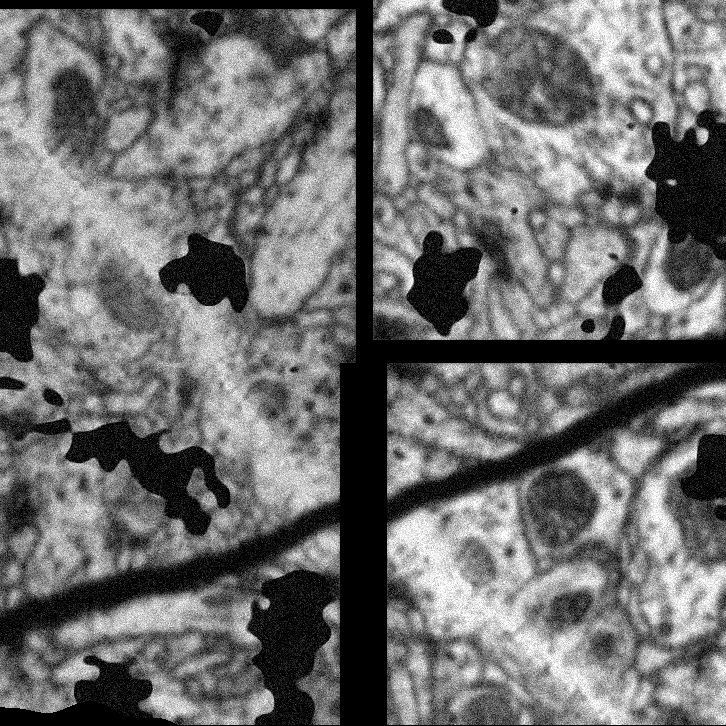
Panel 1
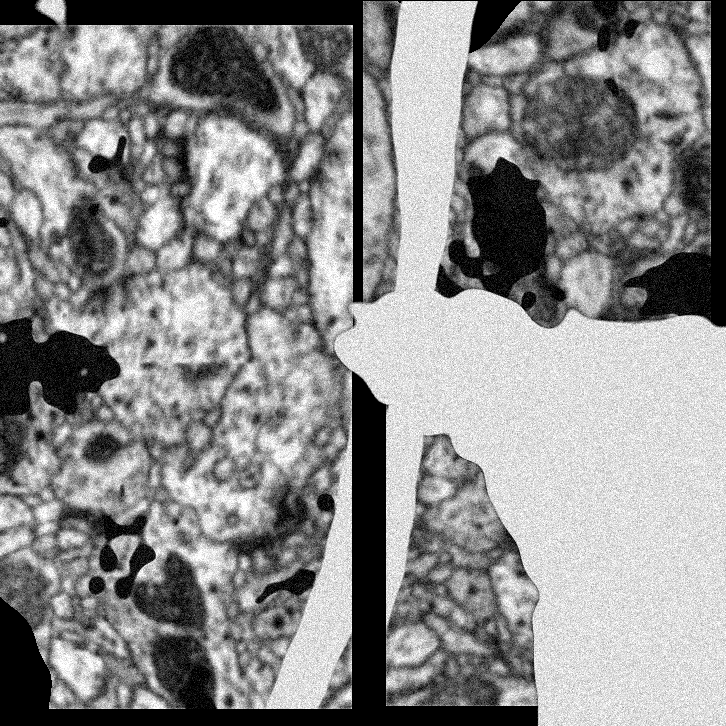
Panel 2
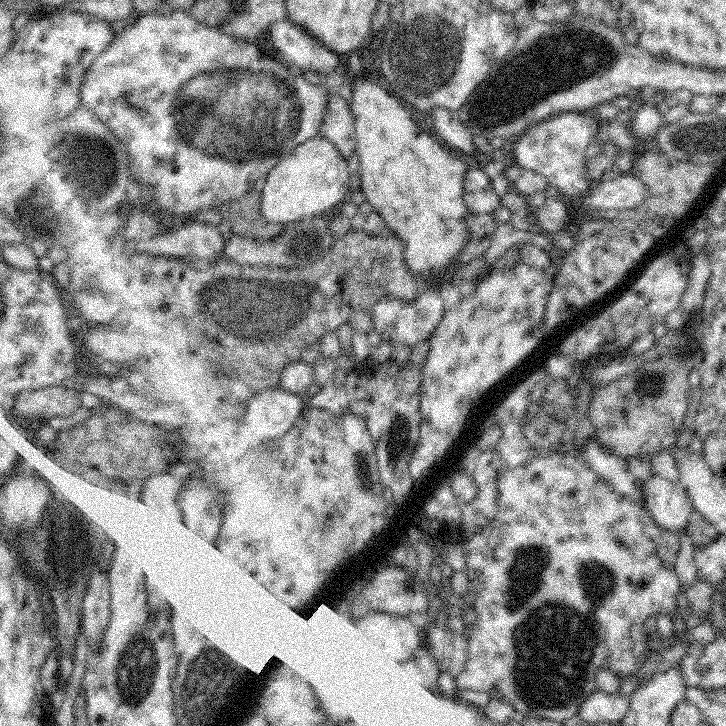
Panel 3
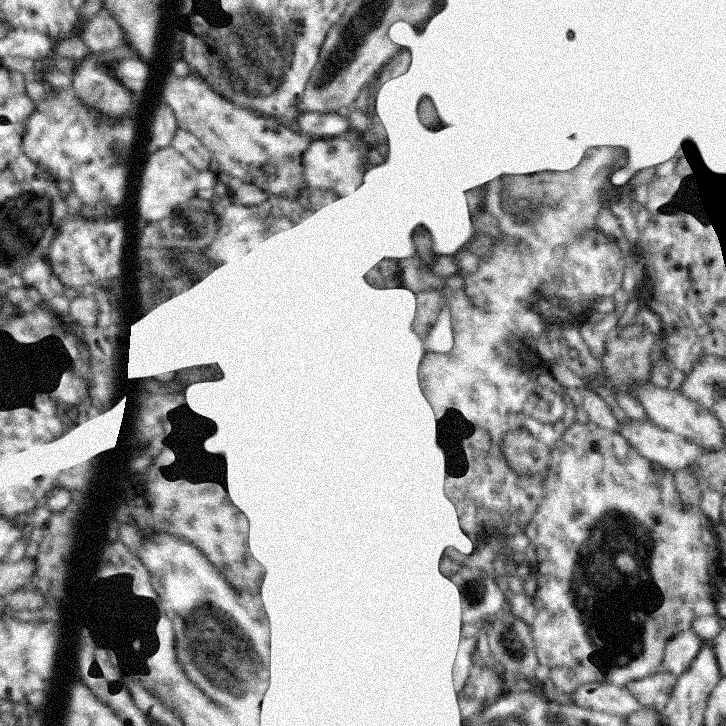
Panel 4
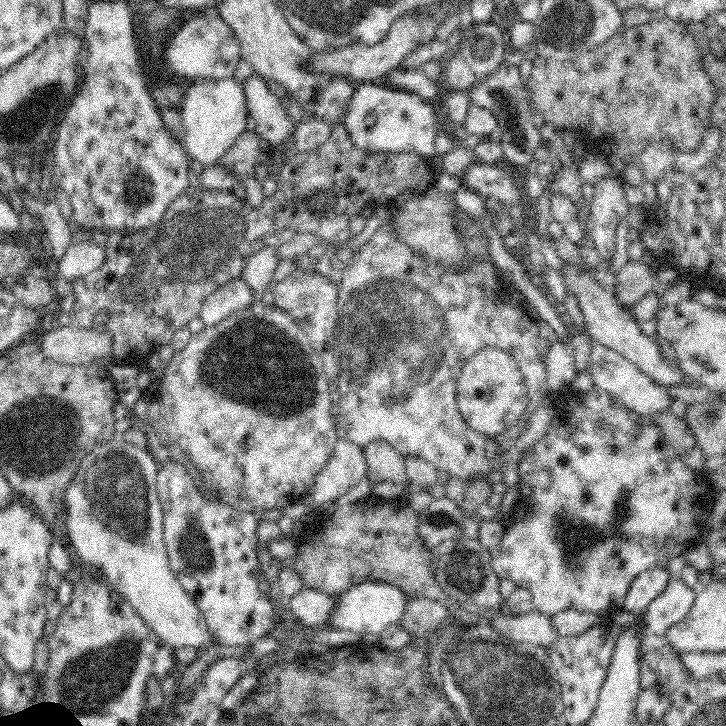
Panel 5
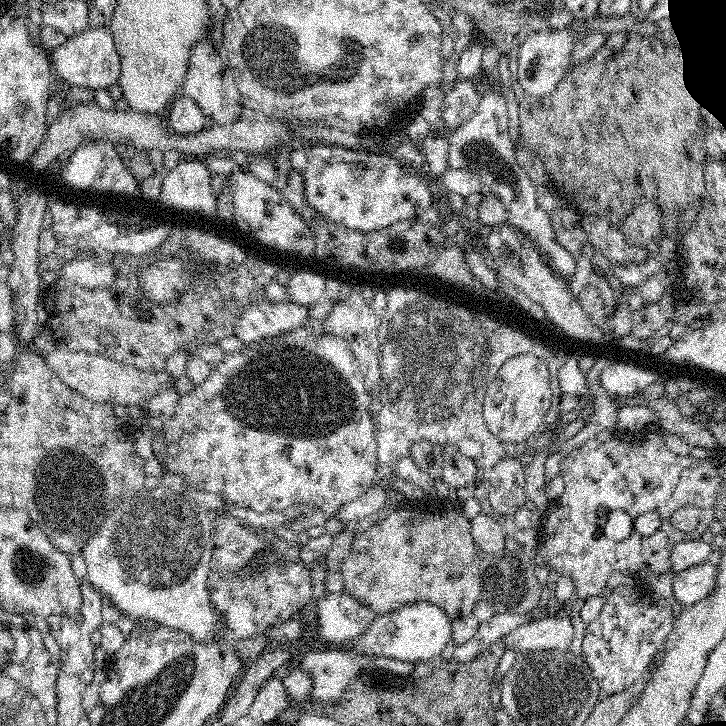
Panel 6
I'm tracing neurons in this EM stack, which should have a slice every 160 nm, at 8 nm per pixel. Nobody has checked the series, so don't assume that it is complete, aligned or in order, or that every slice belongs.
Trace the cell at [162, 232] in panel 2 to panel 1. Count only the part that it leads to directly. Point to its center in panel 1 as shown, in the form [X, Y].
[122, 129]

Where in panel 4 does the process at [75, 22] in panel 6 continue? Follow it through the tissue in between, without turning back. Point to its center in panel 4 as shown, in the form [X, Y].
[19, 44]

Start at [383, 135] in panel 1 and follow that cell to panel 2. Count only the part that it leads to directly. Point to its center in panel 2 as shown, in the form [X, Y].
[378, 46]

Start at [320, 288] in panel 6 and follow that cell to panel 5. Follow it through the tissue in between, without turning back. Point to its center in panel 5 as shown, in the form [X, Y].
[260, 270]

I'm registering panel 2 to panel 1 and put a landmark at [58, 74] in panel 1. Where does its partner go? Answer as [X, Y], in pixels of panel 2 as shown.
[65, 197]

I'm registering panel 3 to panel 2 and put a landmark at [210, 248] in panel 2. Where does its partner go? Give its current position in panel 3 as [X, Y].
[584, 210]

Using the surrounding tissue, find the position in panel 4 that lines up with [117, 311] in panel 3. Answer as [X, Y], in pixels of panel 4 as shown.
[72, 345]

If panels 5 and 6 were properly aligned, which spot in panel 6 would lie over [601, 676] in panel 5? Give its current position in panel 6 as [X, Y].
[642, 648]

